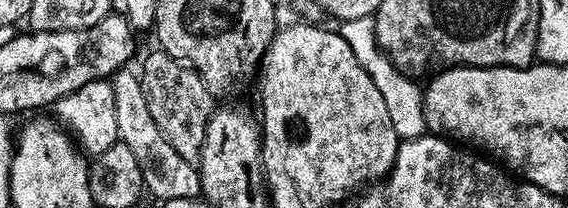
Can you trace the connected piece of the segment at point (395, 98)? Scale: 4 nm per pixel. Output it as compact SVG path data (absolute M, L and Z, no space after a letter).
M371 17L355 18L340 22L338 32L350 44L350 52L358 59L358 64L366 68L370 80L378 84L378 92L382 92L382 100L386 100L386 109L390 112L390 120L394 124L397 139L418 138L425 133L424 95L421 87L413 79L394 68L394 64L376 45L376 24Z

